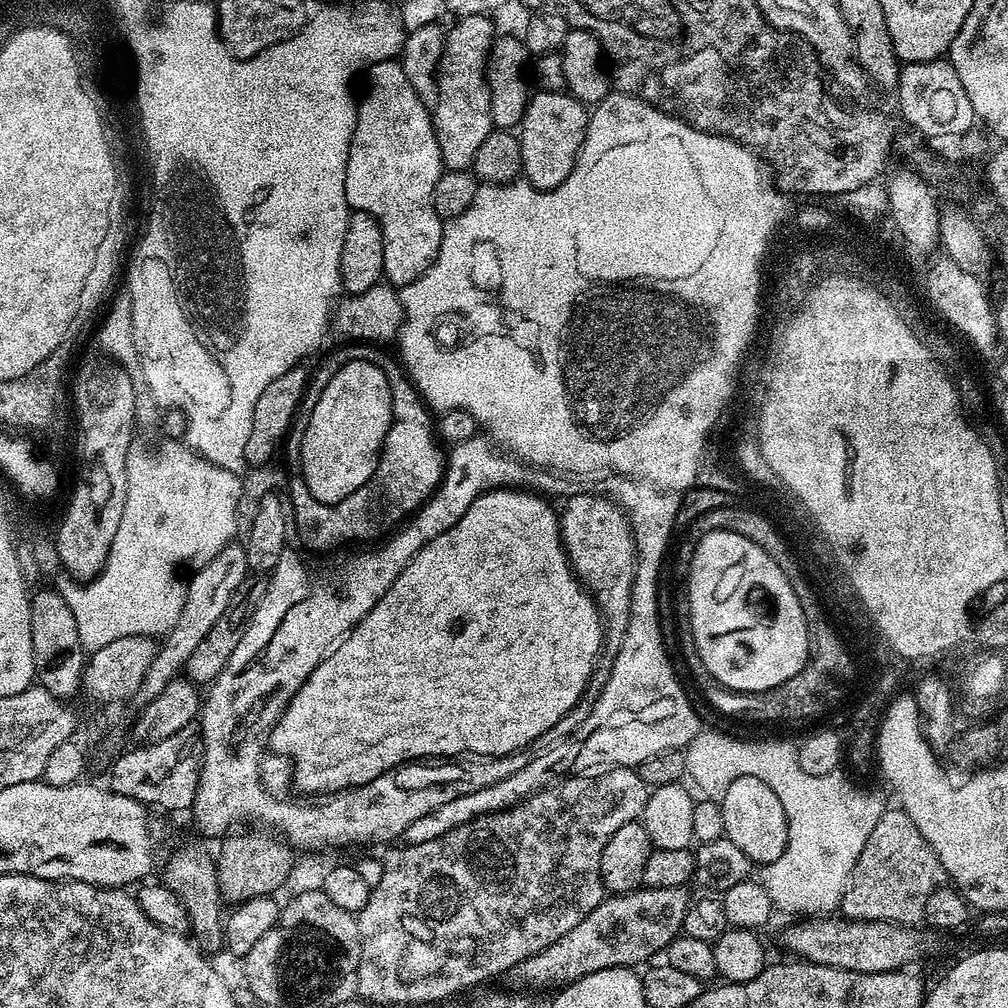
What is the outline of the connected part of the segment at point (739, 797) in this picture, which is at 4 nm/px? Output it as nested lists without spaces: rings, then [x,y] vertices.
[[[739,777],[730,782],[722,803],[724,836],[751,861],[763,866],[778,859],[788,845],[788,815],[776,791],[756,777]]]

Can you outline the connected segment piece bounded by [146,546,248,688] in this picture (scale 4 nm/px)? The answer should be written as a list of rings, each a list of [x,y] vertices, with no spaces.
[[[232,546],[225,548],[207,564],[197,569],[194,578],[189,579],[187,601],[184,603],[183,610],[180,611],[180,623],[165,635],[164,644],[159,645],[146,673],[147,684],[149,682],[150,685],[161,688],[170,680],[175,679],[214,622],[231,607],[232,592],[243,584],[248,564],[245,554],[235,552],[234,549],[235,547]]]

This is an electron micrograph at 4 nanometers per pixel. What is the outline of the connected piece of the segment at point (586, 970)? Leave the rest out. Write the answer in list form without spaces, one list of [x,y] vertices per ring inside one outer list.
[[[641,886],[635,892],[609,895],[589,916],[582,918],[574,930],[540,952],[518,962],[512,970],[512,975],[516,978],[515,987],[520,990],[559,990],[573,980],[581,980],[583,976],[589,976],[598,970],[632,968],[644,963],[647,965],[655,952],[663,953],[668,943],[681,935],[684,916],[688,913],[690,903],[688,891],[687,887]]]

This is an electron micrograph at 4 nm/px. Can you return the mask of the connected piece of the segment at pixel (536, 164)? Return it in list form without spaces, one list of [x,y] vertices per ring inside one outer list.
[[[540,90],[538,92],[537,96],[535,93],[528,101],[522,127],[518,132],[522,176],[534,188],[551,190],[564,185],[568,175],[576,169],[590,116],[587,111],[584,113],[585,101],[577,99],[567,91]]]

